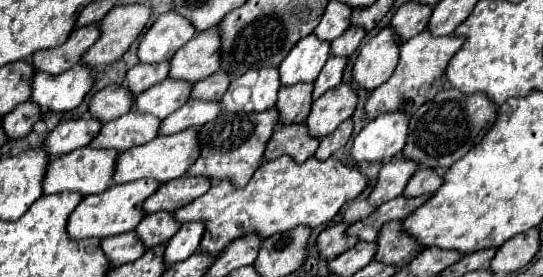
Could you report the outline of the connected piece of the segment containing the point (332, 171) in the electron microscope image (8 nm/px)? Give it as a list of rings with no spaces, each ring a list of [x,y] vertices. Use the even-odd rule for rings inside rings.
[[[283,155],[273,161],[265,161],[245,187],[233,187],[233,183],[223,179],[193,203],[177,209],[173,215],[179,223],[203,219],[207,223],[207,231],[201,239],[199,251],[217,255],[227,247],[227,243],[245,233],[259,233],[265,239],[297,225],[317,227],[329,223],[347,201],[365,191],[367,183],[367,175],[337,157],[329,157],[327,161],[309,157],[305,163],[295,163],[291,157]]]

